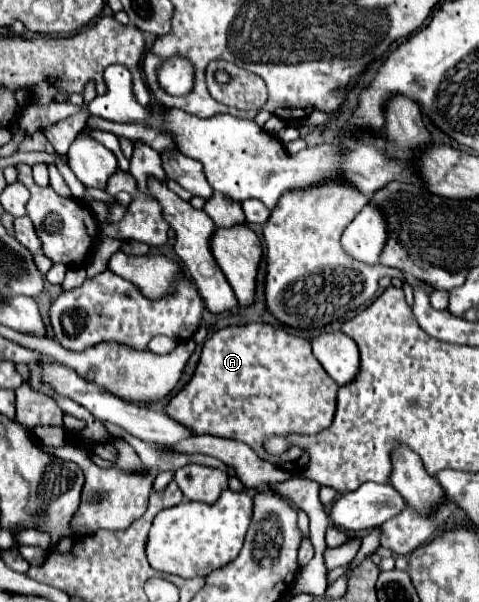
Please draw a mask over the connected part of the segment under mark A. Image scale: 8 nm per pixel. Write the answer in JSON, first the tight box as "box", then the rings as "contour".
{"box":[166,324,338,476],"contour":[[[272,324],[228,326],[214,332],[198,360],[188,384],[172,396],[166,410],[172,420],[188,426],[194,436],[210,434],[248,444],[262,460],[298,476],[308,466],[302,448],[290,448],[282,456],[264,452],[262,442],[272,434],[316,434],[332,424],[338,386],[312,354],[306,338]]]}

